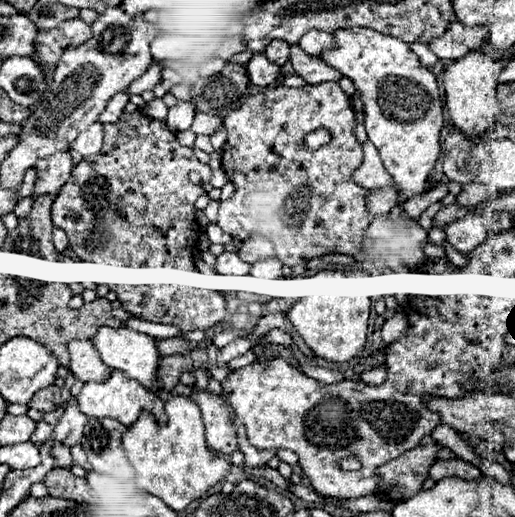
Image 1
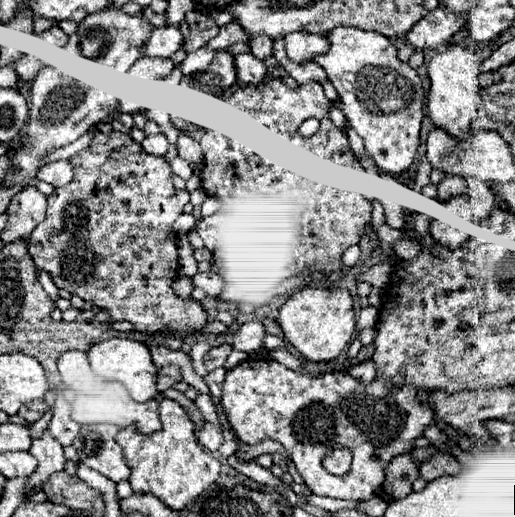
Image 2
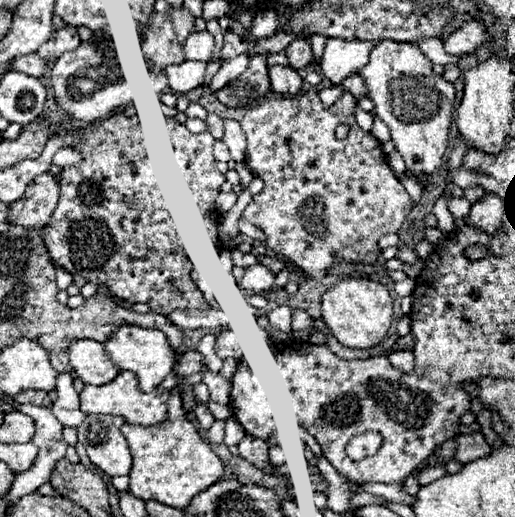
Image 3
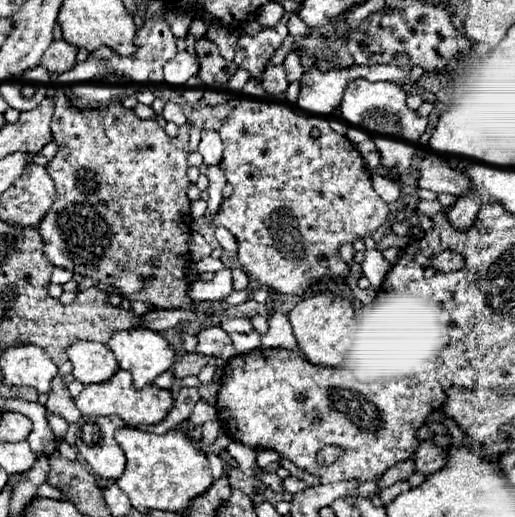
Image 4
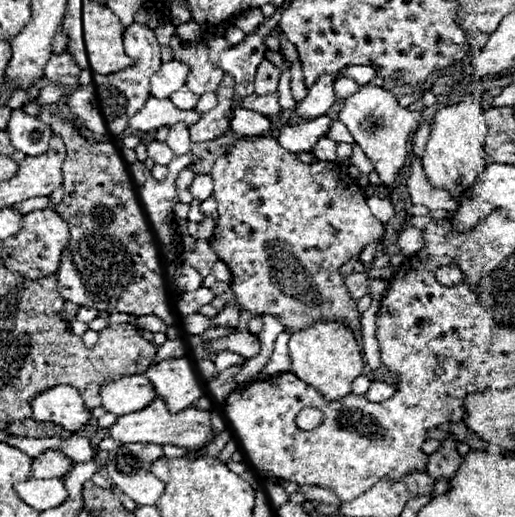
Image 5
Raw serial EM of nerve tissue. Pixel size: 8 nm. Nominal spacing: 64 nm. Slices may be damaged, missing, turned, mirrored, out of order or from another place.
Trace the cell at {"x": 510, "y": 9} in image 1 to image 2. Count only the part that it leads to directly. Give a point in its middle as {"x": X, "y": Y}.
{"x": 493, "y": 16}

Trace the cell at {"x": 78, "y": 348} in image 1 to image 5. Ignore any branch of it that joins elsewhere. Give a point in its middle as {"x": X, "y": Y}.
{"x": 127, "y": 395}

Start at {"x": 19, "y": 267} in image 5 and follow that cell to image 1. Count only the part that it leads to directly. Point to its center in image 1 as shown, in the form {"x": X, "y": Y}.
{"x": 53, "y": 172}

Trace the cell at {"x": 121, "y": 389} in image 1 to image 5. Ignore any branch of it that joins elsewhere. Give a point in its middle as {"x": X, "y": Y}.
{"x": 191, "y": 429}

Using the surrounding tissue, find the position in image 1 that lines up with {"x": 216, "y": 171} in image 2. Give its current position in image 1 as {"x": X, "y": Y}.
{"x": 238, "y": 153}

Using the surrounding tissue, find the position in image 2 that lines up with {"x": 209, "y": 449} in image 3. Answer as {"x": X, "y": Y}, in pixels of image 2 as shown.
{"x": 205, "y": 456}

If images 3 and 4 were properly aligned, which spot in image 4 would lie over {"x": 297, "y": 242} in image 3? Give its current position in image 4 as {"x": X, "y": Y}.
{"x": 266, "y": 250}

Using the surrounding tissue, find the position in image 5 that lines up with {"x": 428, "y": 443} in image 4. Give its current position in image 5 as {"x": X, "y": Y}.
{"x": 446, "y": 454}

